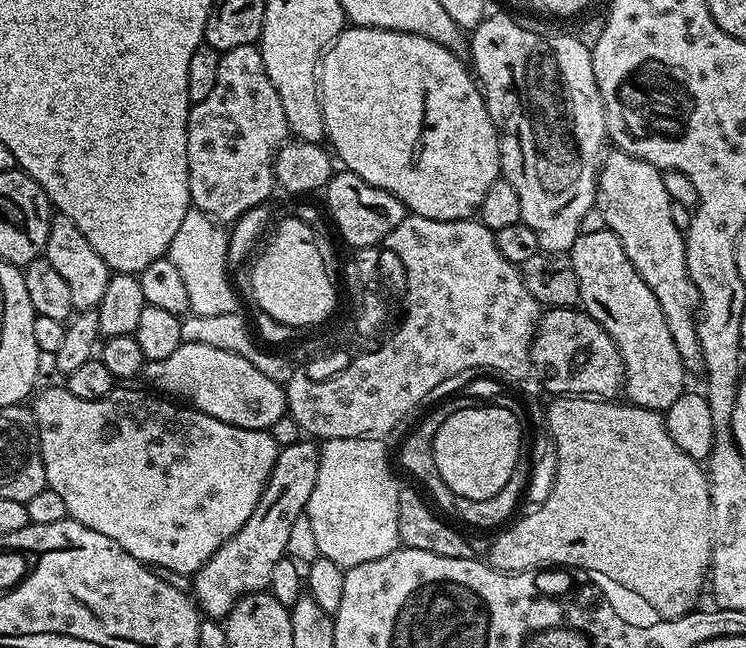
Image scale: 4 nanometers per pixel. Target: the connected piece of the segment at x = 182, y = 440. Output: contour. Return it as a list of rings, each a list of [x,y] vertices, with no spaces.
[[[67,386],[48,388],[45,392],[35,393],[30,407],[38,422],[40,449],[44,469],[48,475],[48,487],[53,488],[66,501],[69,517],[82,522],[82,526],[90,526],[90,530],[98,530],[98,534],[106,534],[106,538],[118,542],[122,550],[126,550],[131,556],[153,569],[163,570],[165,573],[181,572],[182,575],[191,577],[227,540],[234,534],[238,534],[242,526],[246,526],[246,518],[254,514],[254,506],[258,506],[258,498],[262,498],[262,490],[274,470],[274,462],[278,458],[281,447],[274,442],[271,431],[246,430],[238,426],[230,426],[218,418],[210,418],[210,414],[199,412],[197,408],[181,406],[163,395],[153,394],[151,391],[139,392],[132,387],[136,386],[116,386],[110,394],[106,394],[106,398],[93,400],[74,398],[74,394],[70,394]]]

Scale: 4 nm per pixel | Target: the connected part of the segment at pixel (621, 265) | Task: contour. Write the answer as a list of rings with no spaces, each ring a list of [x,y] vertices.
[[[607,228],[594,234],[580,233],[570,255],[574,274],[578,274],[579,307],[610,334],[622,354],[623,391],[626,396],[628,392],[627,399],[637,408],[667,412],[686,391],[686,373],[678,346],[674,346],[674,338],[670,338],[666,314],[662,314],[662,306],[658,306],[658,298],[654,298],[650,286],[642,282],[638,270],[634,270],[630,258],[626,258],[622,242]]]

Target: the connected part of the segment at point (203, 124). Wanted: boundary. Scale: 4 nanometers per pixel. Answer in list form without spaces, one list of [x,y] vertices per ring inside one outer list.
[[[256,44],[234,46],[220,53],[218,79],[214,90],[202,102],[188,109],[186,126],[186,158],[188,159],[188,185],[191,207],[212,217],[221,225],[228,226],[239,219],[244,211],[269,203],[272,191],[277,191],[276,156],[283,144],[290,139],[286,110],[282,110],[282,98],[266,74],[262,54]]]

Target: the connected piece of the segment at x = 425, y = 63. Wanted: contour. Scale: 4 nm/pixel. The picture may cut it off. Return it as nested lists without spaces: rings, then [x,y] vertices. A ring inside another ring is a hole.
[[[345,27],[340,37],[334,43],[328,45],[328,51],[324,53],[318,69],[320,82],[320,105],[324,115],[324,135],[335,159],[340,160],[347,171],[358,174],[370,186],[378,186],[394,198],[404,203],[405,209],[411,215],[422,218],[434,218],[435,220],[470,220],[479,213],[482,206],[482,198],[486,198],[486,190],[494,186],[496,180],[501,179],[500,171],[500,136],[496,133],[494,122],[486,110],[484,94],[480,91],[469,65],[460,61],[461,57],[452,52],[446,46],[438,42],[430,42],[430,38],[422,38],[418,34],[409,32],[395,32],[394,30],[382,30],[381,28]]]

